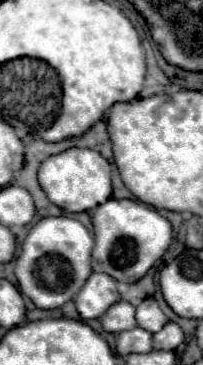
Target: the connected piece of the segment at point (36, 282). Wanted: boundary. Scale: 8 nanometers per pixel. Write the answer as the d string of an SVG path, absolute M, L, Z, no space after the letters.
M44 217L28 233L22 255L16 261L16 277L20 291L40 309L54 309L76 297L84 281L90 277L90 253L94 239L88 229L70 217Z

